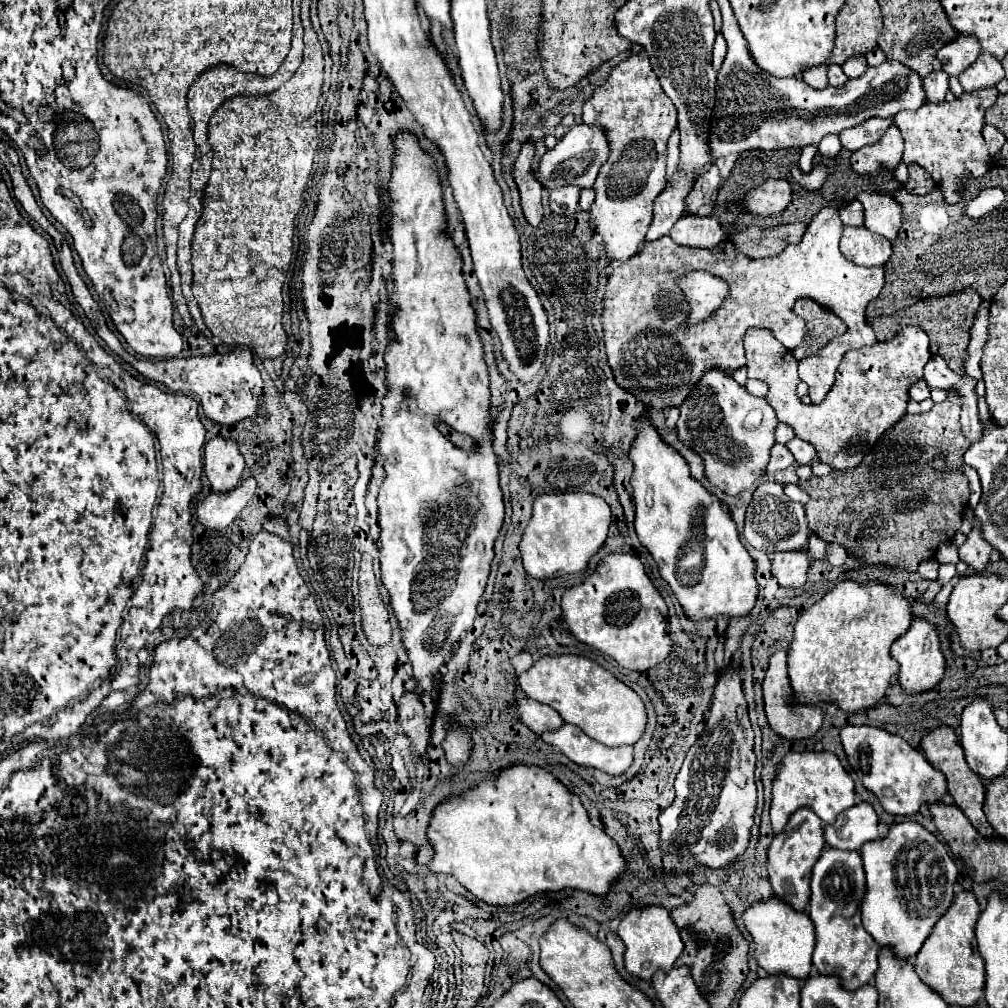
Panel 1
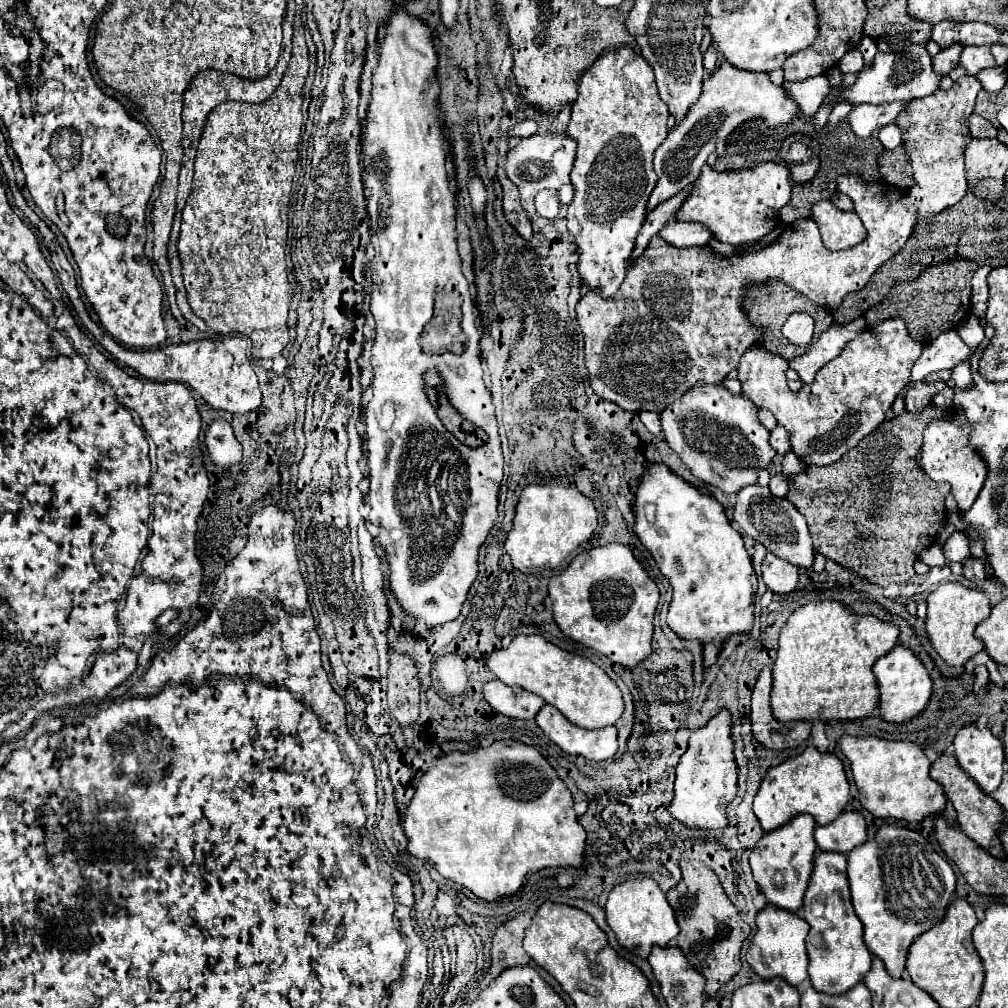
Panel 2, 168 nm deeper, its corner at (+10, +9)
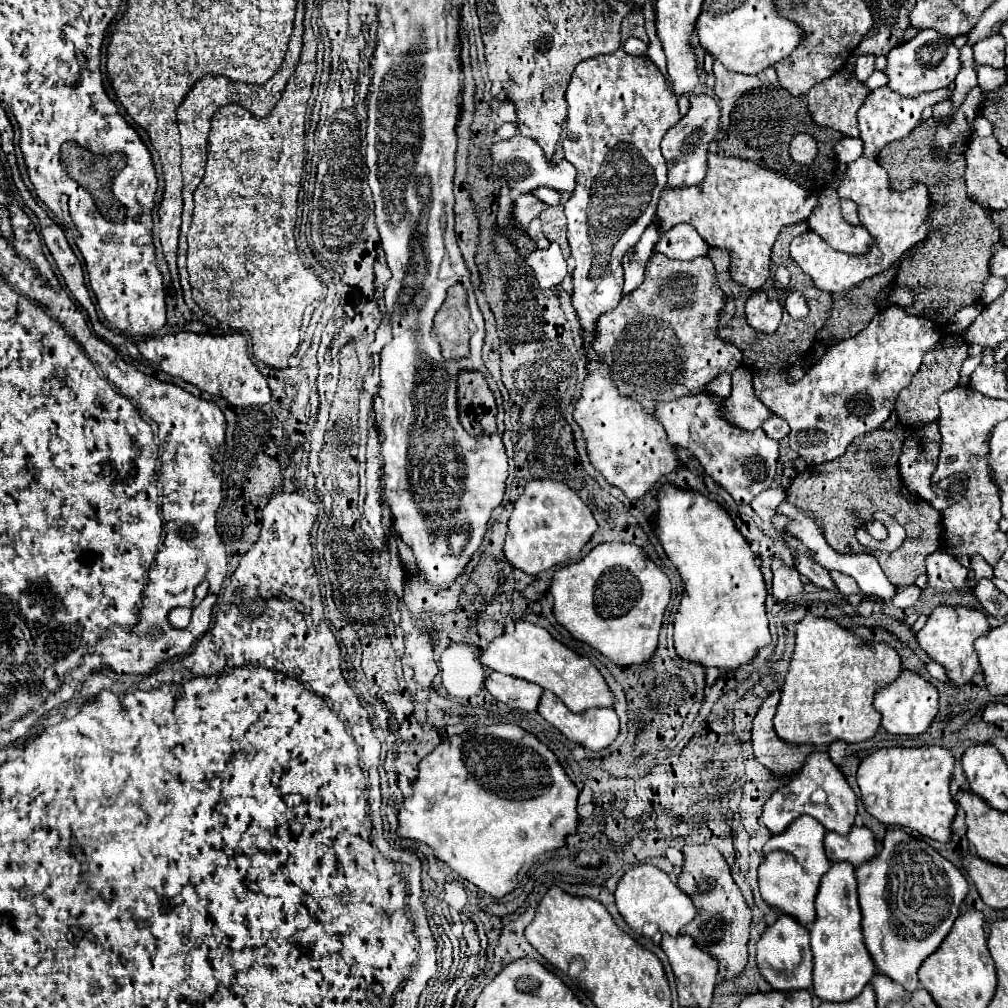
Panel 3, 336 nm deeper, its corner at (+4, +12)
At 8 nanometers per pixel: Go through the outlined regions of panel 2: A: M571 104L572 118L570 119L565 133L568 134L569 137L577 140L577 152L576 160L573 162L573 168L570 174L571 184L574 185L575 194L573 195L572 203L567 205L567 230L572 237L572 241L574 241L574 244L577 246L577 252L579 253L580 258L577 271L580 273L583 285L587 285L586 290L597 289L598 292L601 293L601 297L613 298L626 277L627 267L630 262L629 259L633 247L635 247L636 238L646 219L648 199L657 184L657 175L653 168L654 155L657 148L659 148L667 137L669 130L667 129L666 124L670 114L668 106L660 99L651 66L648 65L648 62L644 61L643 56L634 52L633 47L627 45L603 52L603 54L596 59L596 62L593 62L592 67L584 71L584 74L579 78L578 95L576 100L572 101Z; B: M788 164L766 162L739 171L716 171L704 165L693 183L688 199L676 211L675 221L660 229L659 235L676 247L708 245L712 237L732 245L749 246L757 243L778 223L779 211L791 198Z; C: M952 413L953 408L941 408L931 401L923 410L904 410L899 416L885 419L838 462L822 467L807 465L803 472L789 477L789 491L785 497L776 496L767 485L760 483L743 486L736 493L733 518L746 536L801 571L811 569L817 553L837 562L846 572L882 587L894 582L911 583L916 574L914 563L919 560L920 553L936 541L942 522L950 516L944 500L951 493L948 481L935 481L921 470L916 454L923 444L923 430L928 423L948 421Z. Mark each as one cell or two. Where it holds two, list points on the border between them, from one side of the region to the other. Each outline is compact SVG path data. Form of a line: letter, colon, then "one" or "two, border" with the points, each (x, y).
A: one
B: two, border (677, 219), (700, 221), (711, 231), (713, 236)
C: two, border (785, 496), (805, 519), (815, 552)

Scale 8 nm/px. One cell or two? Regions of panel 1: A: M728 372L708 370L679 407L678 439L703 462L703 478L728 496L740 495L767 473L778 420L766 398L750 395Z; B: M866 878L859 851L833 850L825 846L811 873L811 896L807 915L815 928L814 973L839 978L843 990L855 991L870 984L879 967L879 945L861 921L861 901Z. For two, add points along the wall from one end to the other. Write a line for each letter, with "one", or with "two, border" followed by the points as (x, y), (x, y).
A: one
B: one

